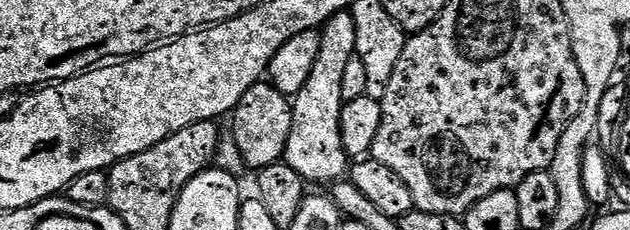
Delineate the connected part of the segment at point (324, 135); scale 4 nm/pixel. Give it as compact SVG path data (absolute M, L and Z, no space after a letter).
M339 17L326 24L321 31L323 52L315 62L313 73L298 88L299 96L294 96L291 109L291 132L285 152L285 162L308 184L324 183L330 185L342 180L349 171L349 156L341 141L341 113L343 98L341 97L341 73L345 73L347 59L339 51L331 51L331 47L355 46L355 28L347 17Z

